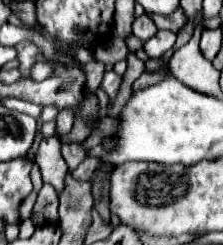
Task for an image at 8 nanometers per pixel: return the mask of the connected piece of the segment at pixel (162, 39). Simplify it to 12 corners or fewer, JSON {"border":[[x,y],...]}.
{"border":[[159,30],[145,42],[149,58],[159,58],[175,44],[175,32]]}

